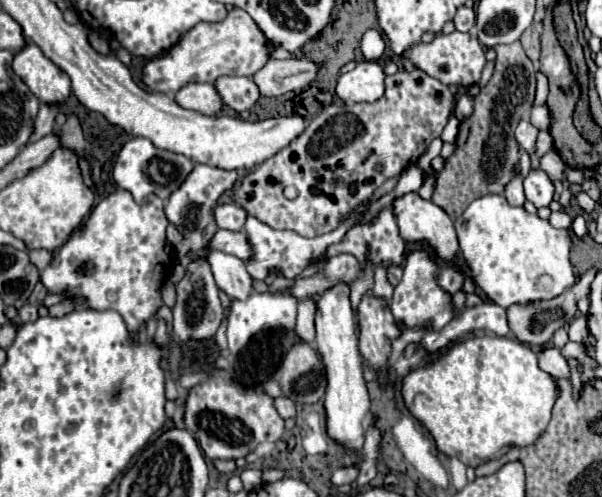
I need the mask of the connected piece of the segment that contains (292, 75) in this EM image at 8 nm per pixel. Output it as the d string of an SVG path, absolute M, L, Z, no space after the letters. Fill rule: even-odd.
M286 58L270 60L262 70L258 70L252 80L258 84L262 96L282 96L292 90L302 90L318 74L318 64L312 60Z

